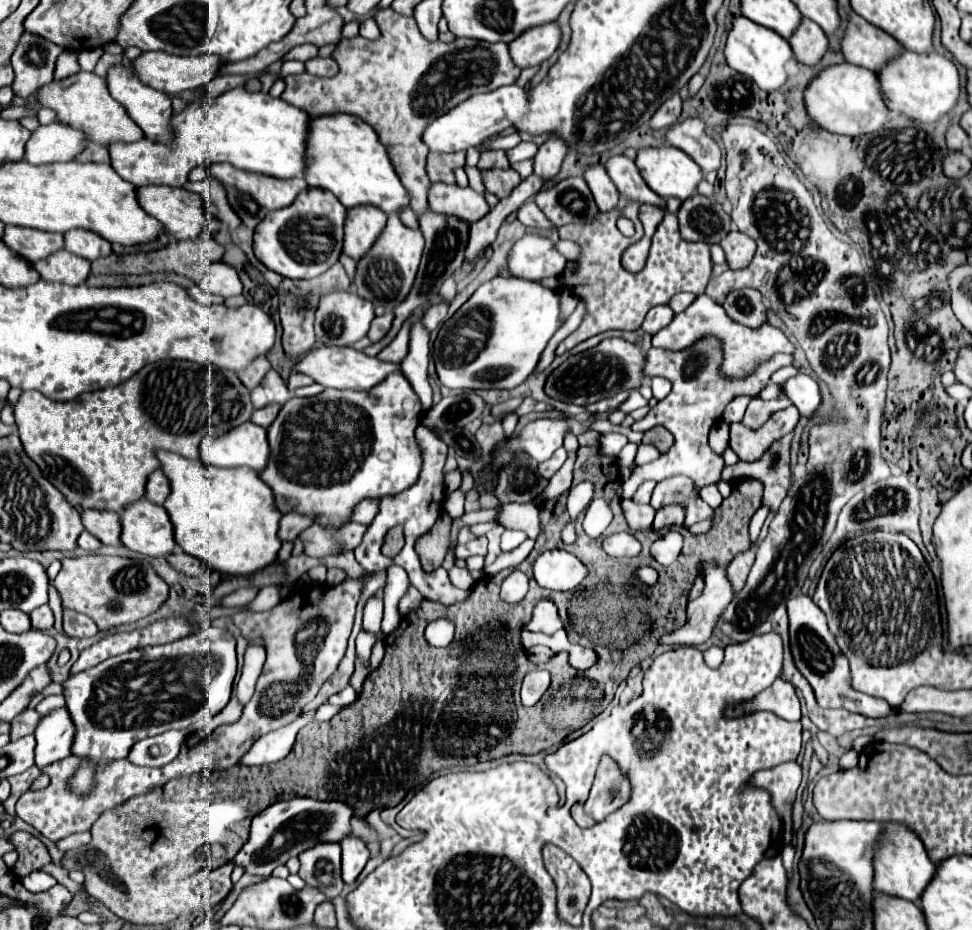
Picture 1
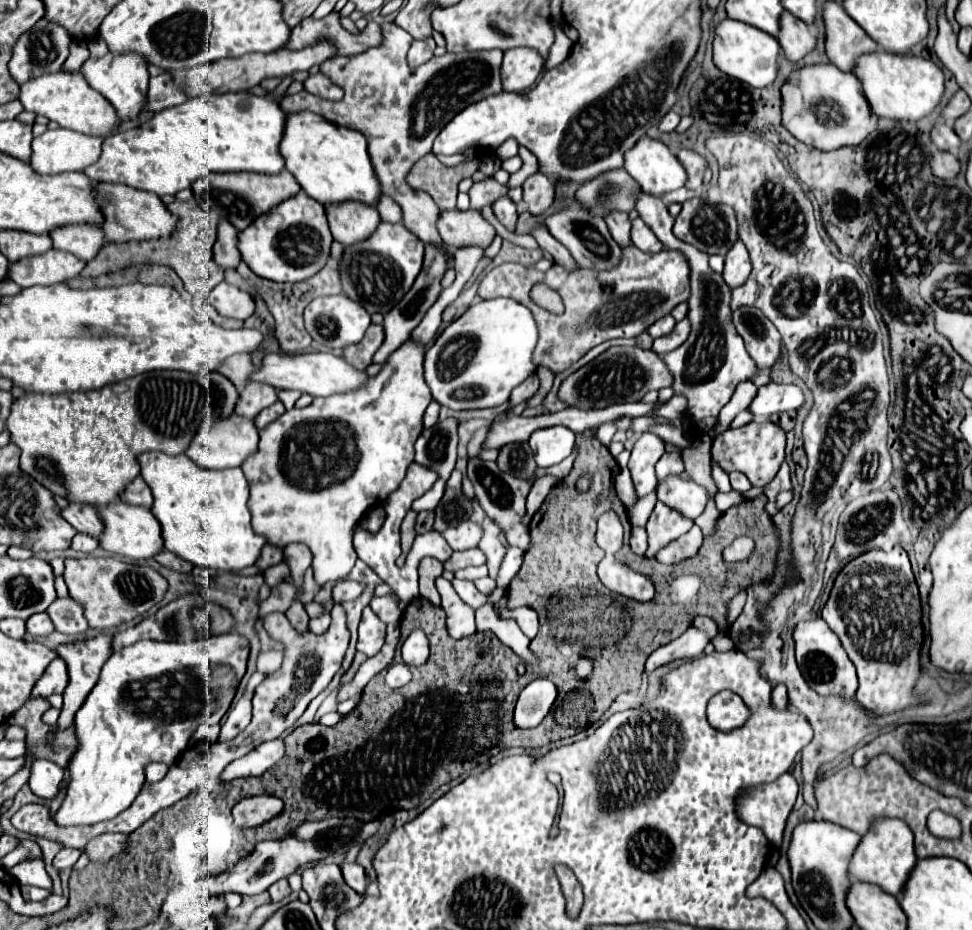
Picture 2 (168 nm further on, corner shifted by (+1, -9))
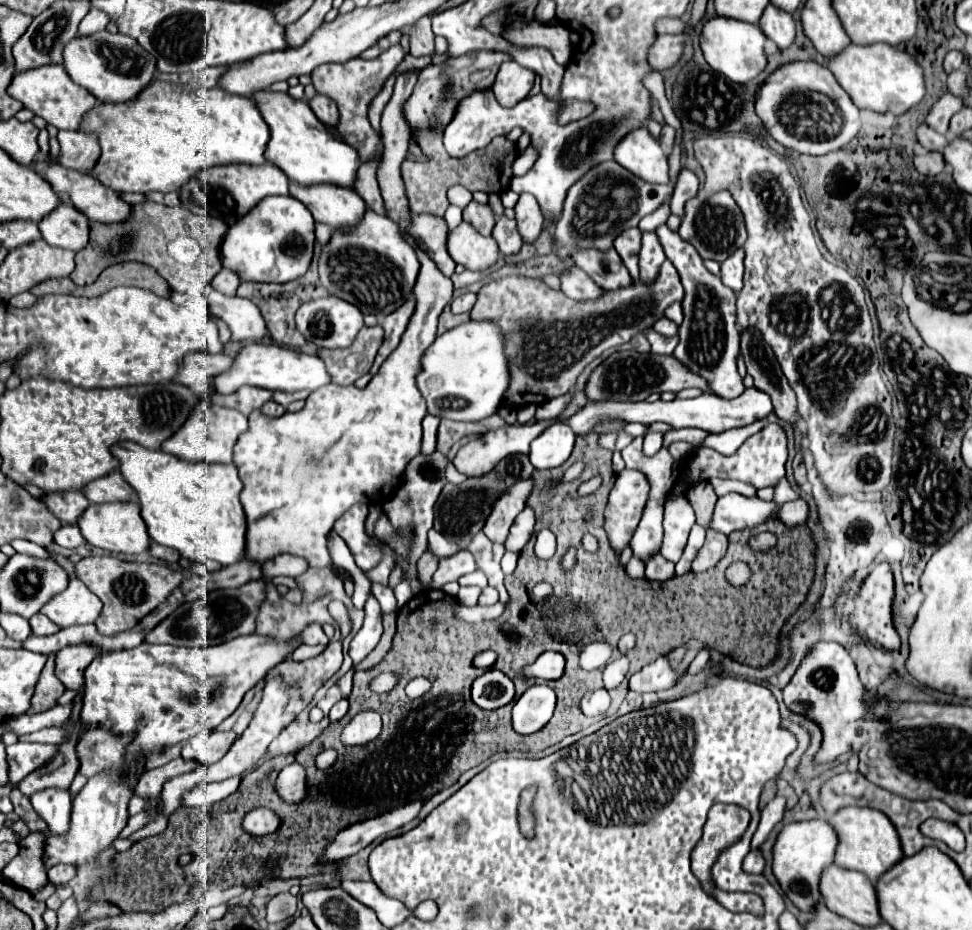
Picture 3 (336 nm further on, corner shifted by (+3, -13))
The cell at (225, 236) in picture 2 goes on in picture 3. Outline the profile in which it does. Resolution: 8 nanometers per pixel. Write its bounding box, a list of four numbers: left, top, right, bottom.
[213,268,241,296]

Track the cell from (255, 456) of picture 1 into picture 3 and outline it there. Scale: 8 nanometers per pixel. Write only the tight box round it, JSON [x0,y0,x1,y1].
[161,402,247,464]

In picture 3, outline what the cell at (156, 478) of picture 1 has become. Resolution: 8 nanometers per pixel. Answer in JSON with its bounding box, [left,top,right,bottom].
[83,472,135,504]

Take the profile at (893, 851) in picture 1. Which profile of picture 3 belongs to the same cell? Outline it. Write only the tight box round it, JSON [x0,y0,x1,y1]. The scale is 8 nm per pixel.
[829,806,903,884]

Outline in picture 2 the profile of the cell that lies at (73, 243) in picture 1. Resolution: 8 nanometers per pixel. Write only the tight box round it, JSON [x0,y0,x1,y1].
[51,224,105,262]

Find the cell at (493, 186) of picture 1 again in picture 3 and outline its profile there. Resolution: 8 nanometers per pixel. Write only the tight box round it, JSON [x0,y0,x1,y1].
[493,216,521,254]

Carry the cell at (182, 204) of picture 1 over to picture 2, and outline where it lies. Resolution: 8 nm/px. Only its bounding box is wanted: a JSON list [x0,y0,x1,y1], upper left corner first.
[95,182,177,242]

